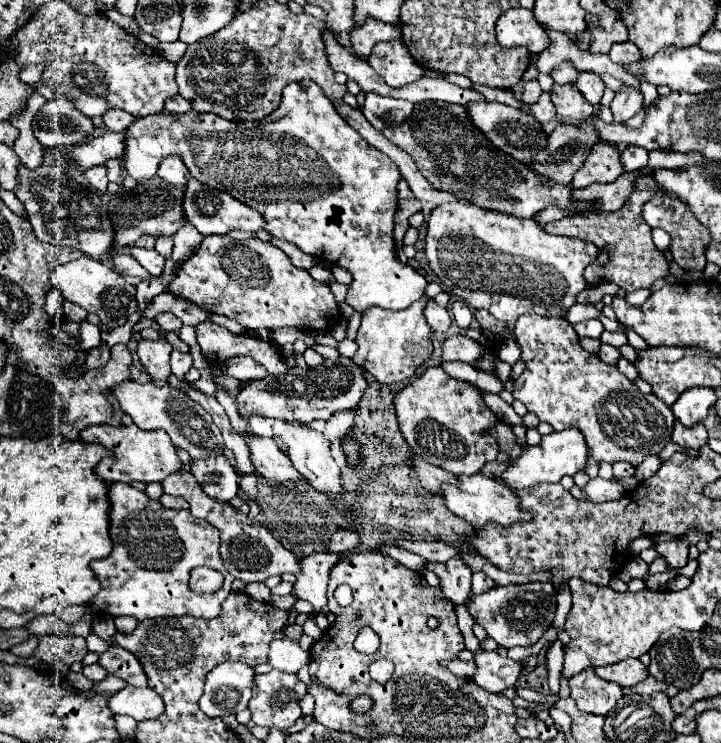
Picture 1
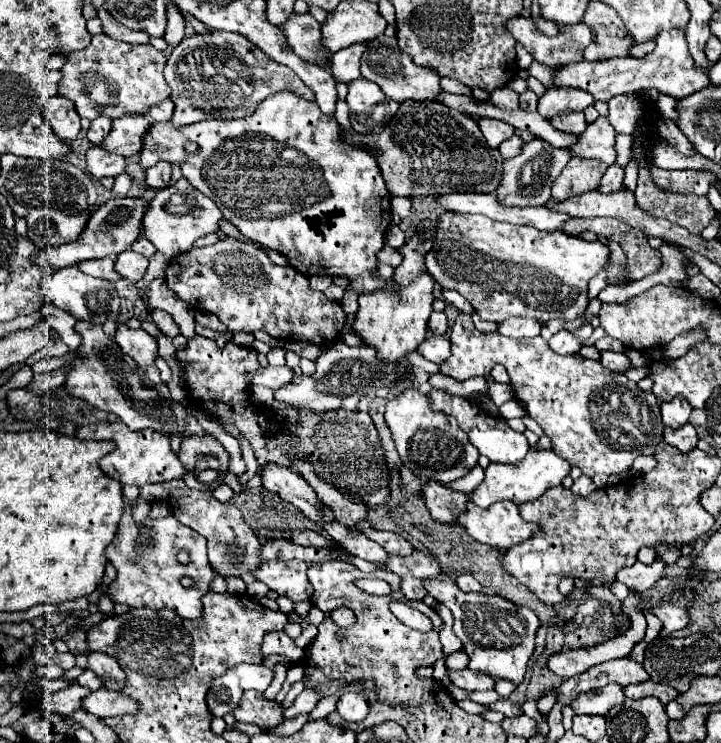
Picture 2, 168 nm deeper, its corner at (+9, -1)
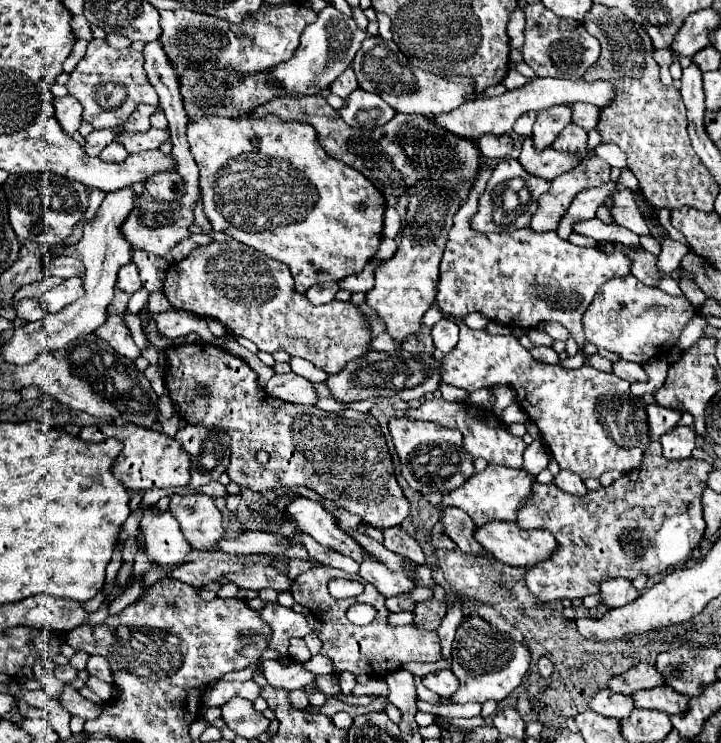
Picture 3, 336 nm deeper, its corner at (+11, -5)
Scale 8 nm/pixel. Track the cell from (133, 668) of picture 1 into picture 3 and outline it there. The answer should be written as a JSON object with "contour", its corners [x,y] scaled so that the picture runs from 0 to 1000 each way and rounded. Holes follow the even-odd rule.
{"contour":[[[135,882],[123,884],[123,890],[121,890],[121,903],[123,903],[126,911],[135,911],[135,914],[140,914],[140,917],[146,917],[146,919],[157,919],[154,898],[151,898],[151,892],[148,892],[143,884],[135,884]]]}

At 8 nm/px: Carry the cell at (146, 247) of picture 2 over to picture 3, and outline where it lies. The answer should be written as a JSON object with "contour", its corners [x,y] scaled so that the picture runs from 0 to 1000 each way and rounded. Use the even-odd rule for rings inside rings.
{"contour":[[[184,338],[184,354],[193,362],[198,386],[207,394],[223,392],[226,378],[229,378],[229,365],[232,365],[232,351],[218,343],[207,343],[204,338]]]}

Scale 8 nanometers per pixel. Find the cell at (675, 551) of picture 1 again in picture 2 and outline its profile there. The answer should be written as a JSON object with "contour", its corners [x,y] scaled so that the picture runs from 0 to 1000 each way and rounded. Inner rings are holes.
{"contour":[[[908,752],[906,758],[895,760],[889,755],[883,755],[881,760],[875,763],[867,763],[856,771],[856,782],[867,785],[872,793],[881,793],[881,795],[897,795],[903,787],[908,787],[925,769],[925,758]]]}

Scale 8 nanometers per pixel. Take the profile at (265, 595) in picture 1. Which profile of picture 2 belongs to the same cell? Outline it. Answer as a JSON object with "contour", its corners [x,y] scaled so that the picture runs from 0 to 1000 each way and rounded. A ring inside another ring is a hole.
{"contour":[[[315,777],[312,782],[315,782],[315,795],[318,798],[326,798],[326,801],[340,801],[343,798],[343,787],[334,777],[320,777],[320,779]]]}

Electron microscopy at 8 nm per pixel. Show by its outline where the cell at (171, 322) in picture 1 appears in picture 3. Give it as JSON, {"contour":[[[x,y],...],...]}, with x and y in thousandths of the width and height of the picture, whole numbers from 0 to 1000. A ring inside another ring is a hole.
{"contour":[[[234,416],[229,421],[212,424],[221,445],[234,456],[248,456],[262,448],[273,448],[284,462],[295,462],[295,448],[287,440],[287,432],[276,424],[251,419],[251,416]]]}

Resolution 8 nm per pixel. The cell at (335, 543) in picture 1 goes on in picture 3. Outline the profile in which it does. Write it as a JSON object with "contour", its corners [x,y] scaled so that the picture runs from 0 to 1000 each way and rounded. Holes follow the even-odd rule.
{"contour":[[[340,715],[326,725],[309,725],[301,731],[301,739],[320,747],[351,747],[351,744],[376,744],[395,750],[426,752],[426,739],[420,734],[398,734],[393,720],[379,720],[368,715]]]}

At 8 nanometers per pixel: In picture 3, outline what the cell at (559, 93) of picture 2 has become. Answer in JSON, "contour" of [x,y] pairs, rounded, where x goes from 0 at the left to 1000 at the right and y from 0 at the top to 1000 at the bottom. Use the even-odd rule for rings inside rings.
{"contour":[[[773,141],[773,144],[761,144],[756,149],[748,149],[745,163],[739,168],[739,179],[736,179],[739,198],[745,203],[753,203],[753,201],[764,198],[770,184],[789,166],[792,166],[792,149],[789,149],[786,141]]]}

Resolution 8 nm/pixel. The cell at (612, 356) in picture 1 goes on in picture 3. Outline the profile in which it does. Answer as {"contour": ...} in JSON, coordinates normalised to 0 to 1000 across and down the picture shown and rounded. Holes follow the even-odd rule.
{"contour":[[[864,483],[856,486],[856,489],[850,489],[850,502],[853,502],[856,507],[872,513],[872,515],[900,513],[892,491],[886,491],[886,489],[872,489],[872,486],[864,486]]]}

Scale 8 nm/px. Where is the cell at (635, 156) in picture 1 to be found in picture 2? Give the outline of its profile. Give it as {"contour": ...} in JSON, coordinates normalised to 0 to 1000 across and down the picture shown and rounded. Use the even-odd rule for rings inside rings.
{"contour":[[[856,219],[845,222],[845,227],[839,230],[839,236],[836,236],[828,257],[834,257],[834,260],[850,260],[850,257],[864,254],[864,233],[867,233],[867,227],[861,222],[856,222]]]}

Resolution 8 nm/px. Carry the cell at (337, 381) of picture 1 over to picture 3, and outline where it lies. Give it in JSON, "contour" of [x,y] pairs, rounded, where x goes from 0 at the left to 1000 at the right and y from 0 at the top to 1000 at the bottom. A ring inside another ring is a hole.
{"contour":[[[515,470],[506,480],[481,489],[473,502],[456,505],[454,513],[454,521],[470,540],[503,540],[512,534],[562,534],[562,540],[567,540],[581,537],[589,529],[603,529],[609,518],[612,486],[601,478],[567,478],[559,470],[551,470],[545,475]]]}

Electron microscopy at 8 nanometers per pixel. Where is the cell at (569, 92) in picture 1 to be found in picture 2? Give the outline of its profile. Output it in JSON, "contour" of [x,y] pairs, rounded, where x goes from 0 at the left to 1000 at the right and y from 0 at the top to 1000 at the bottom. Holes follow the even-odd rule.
{"contour":[[[792,149],[792,155],[775,155],[775,160],[764,160],[764,168],[770,174],[775,174],[775,176],[798,179],[798,182],[806,182],[811,176],[811,171],[814,171],[811,157],[803,149]]]}

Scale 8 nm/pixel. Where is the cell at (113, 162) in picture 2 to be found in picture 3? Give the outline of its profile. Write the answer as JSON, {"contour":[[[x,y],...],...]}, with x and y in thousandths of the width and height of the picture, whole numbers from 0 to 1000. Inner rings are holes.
{"contour":[[[157,190],[157,192],[151,192],[143,203],[140,203],[140,214],[143,217],[151,217],[151,219],[168,219],[168,217],[173,217],[176,214],[176,203],[173,203],[173,198],[168,195],[168,192],[162,192],[162,190]]]}

